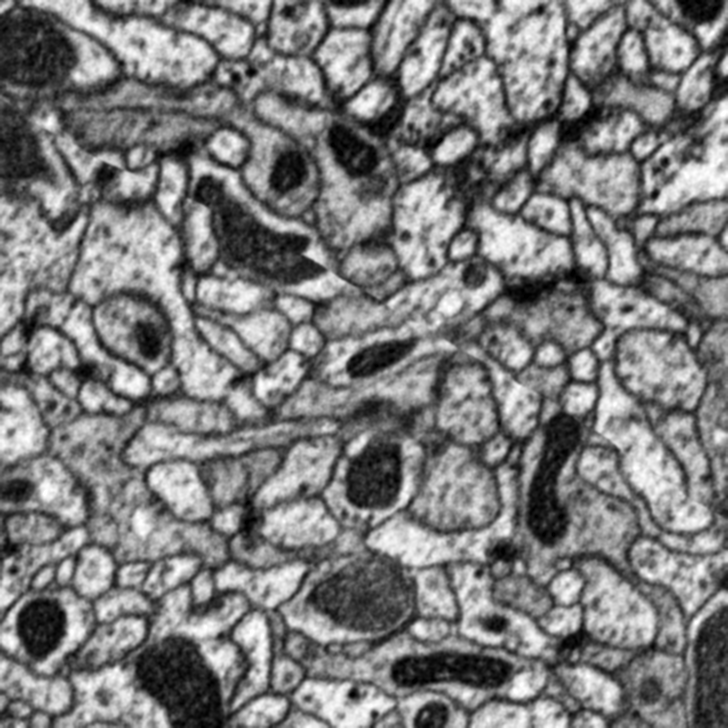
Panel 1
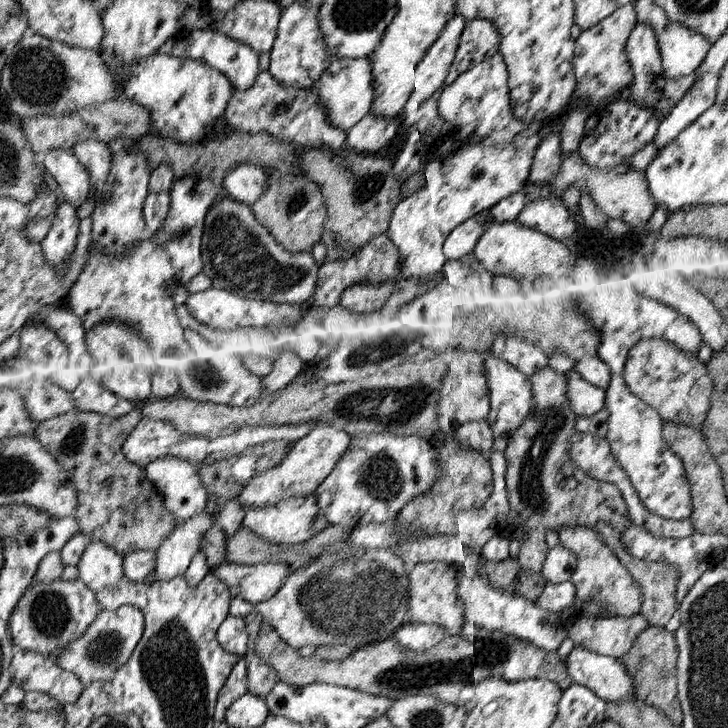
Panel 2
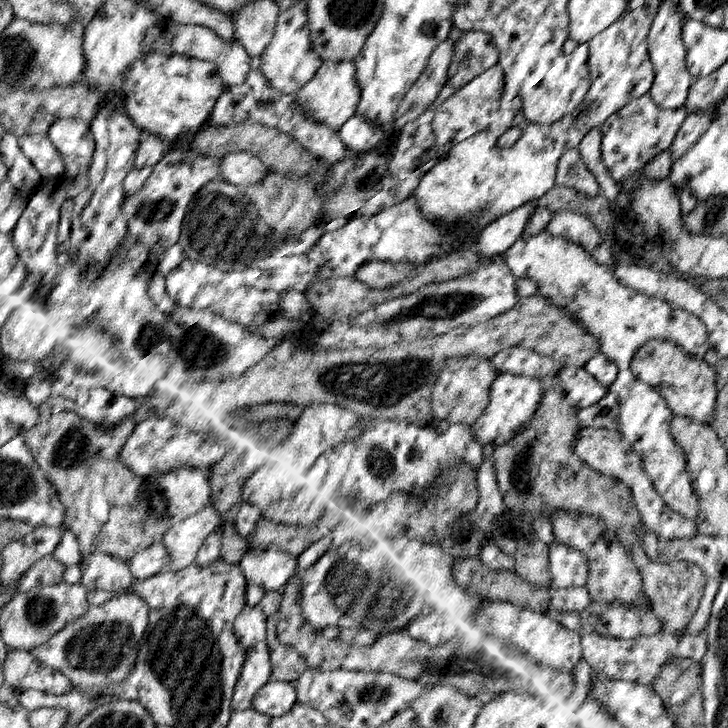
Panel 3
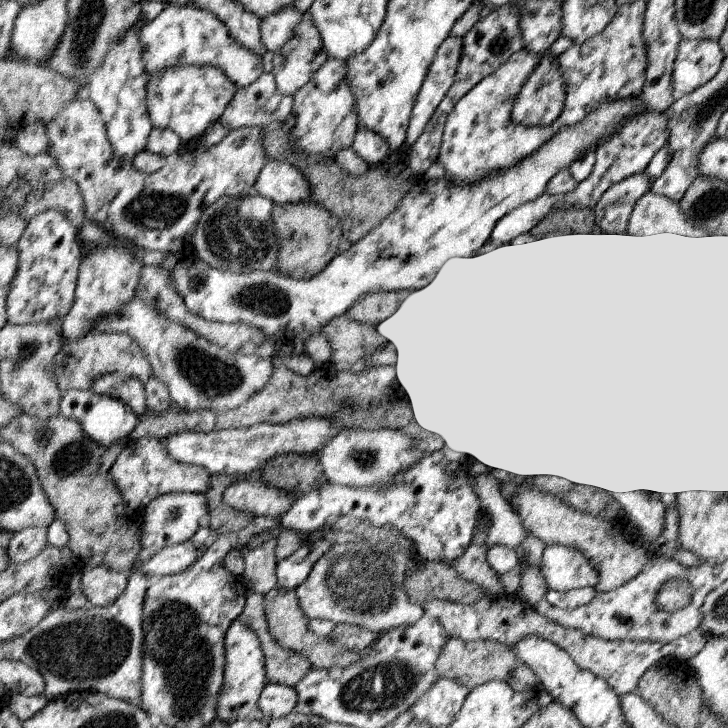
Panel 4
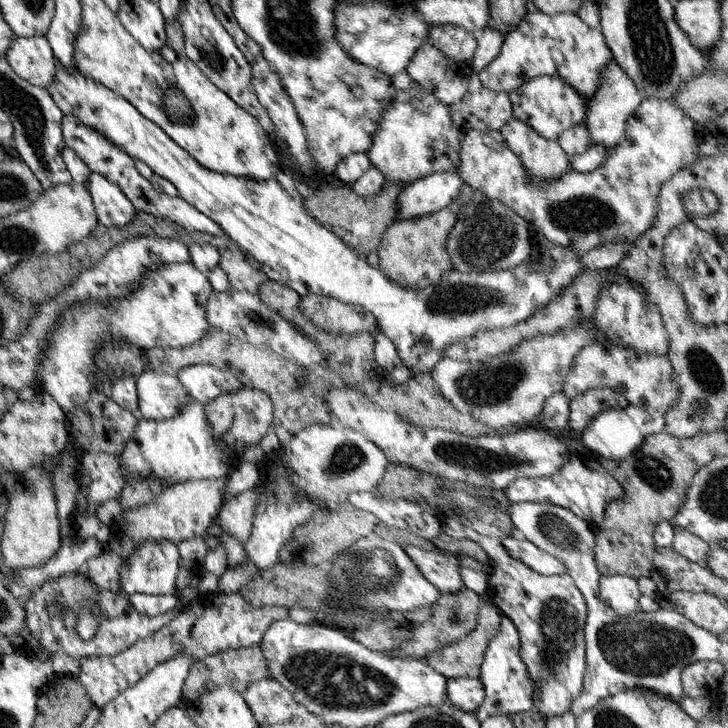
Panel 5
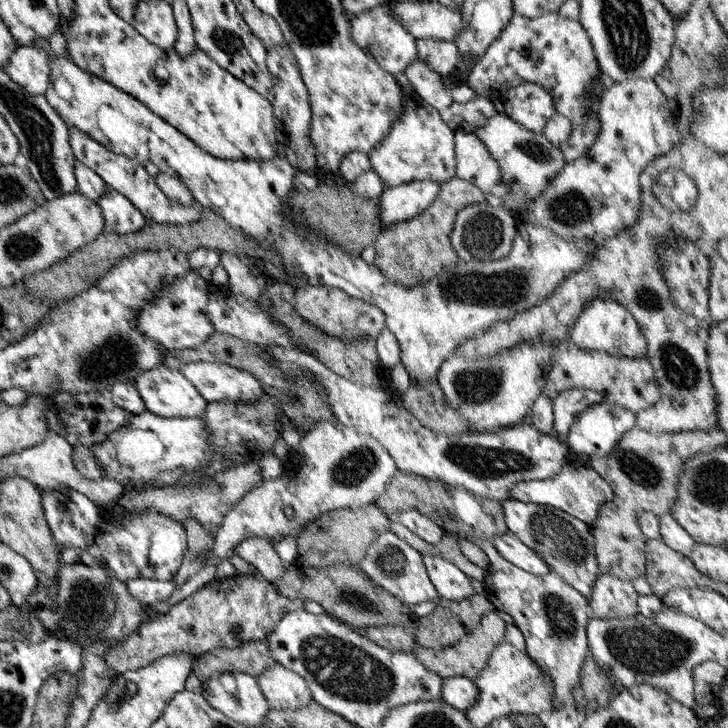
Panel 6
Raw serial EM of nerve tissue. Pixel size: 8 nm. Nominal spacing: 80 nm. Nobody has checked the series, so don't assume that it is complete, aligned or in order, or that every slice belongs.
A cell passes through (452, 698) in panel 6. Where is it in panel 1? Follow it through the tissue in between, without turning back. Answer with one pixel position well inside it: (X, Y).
(271, 710)

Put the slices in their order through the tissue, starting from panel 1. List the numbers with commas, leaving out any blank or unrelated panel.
1, 2, 3, 4, 5, 6

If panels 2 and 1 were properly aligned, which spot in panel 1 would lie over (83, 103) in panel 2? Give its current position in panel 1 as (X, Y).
(67, 74)

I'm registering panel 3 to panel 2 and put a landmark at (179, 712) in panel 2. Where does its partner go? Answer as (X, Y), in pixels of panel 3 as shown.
(189, 703)

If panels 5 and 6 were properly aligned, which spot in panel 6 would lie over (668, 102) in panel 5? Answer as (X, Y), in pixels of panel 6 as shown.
(642, 79)

